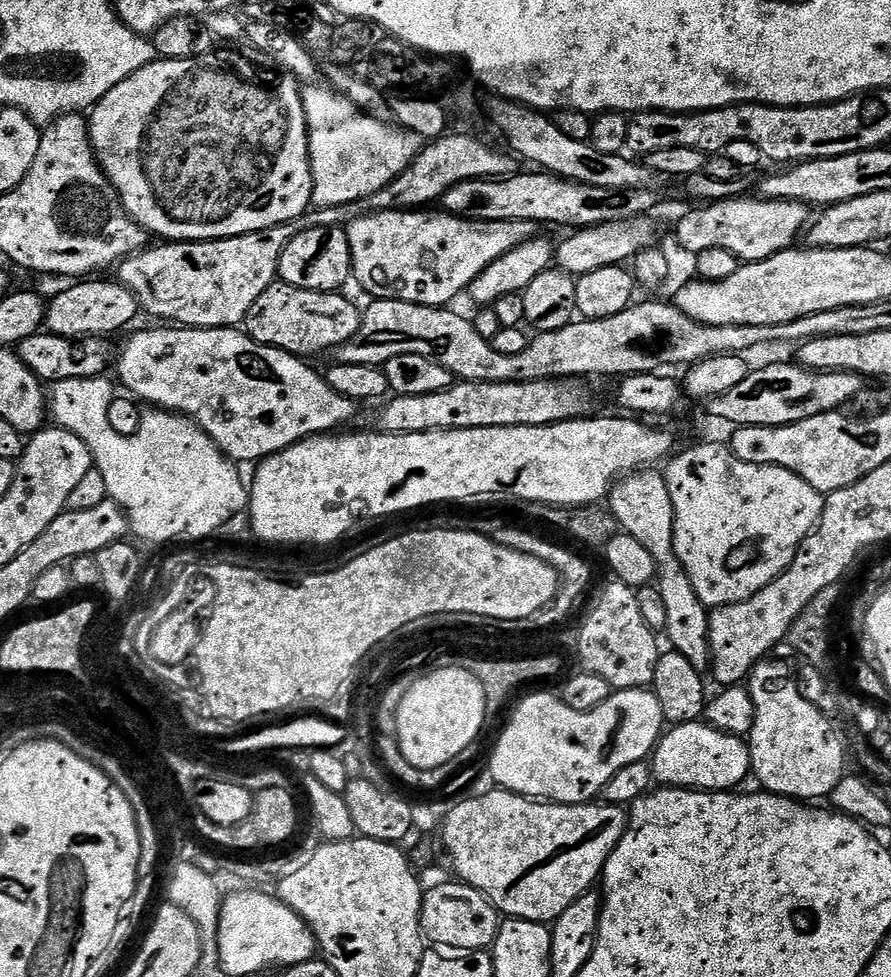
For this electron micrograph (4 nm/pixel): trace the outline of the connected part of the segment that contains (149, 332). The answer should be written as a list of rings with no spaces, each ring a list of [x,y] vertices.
[[[160,326],[164,328],[148,328],[145,332],[136,332],[124,344],[124,349],[119,349],[118,359],[114,364],[114,372],[120,375],[118,384],[121,389],[129,397],[135,398],[137,401],[143,402],[145,405],[151,406],[156,410],[166,412],[178,412],[182,416],[193,420],[199,428],[209,436],[215,444],[217,444],[224,455],[233,462],[241,462],[240,460],[252,460],[251,462],[259,462],[268,456],[278,454],[282,450],[286,450],[290,446],[294,446],[300,440],[307,440],[310,436],[323,436],[325,434],[335,433],[343,424],[348,424],[356,416],[357,401],[346,398],[342,394],[338,394],[338,390],[334,390],[329,386],[327,379],[323,375],[320,376],[311,368],[311,363],[305,362],[301,357],[293,356],[291,352],[275,348],[274,346],[266,346],[259,344],[247,332],[239,327],[235,328],[185,328],[183,326]]]

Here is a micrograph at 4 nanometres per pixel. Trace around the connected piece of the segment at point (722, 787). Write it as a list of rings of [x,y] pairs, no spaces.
[[[707,722],[678,724],[669,727],[656,743],[650,763],[652,779],[665,788],[695,788],[698,792],[726,792],[739,789],[744,779],[749,779],[752,771],[752,755],[748,753],[747,743],[739,736],[731,736],[722,730],[713,728]]]

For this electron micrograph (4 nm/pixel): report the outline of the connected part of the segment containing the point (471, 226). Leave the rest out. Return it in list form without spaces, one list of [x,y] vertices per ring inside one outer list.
[[[436,210],[371,212],[368,216],[359,216],[354,223],[347,225],[346,231],[350,242],[350,254],[352,255],[352,275],[355,283],[360,283],[369,292],[369,297],[378,300],[401,300],[411,304],[421,304],[427,308],[442,308],[451,305],[453,303],[451,300],[455,296],[463,297],[467,293],[468,287],[474,282],[474,278],[478,278],[478,274],[482,274],[482,270],[486,270],[486,266],[490,266],[498,258],[510,254],[510,250],[514,250],[522,242],[533,239],[538,232],[538,226],[529,220],[463,220],[461,216],[449,216],[443,210],[432,211]]]

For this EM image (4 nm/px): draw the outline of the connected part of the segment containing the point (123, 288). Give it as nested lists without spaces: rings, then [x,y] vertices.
[[[88,278],[83,282],[72,282],[65,292],[47,301],[43,327],[55,336],[79,338],[82,336],[111,337],[111,332],[120,332],[141,311],[136,295],[125,285],[112,280]]]

